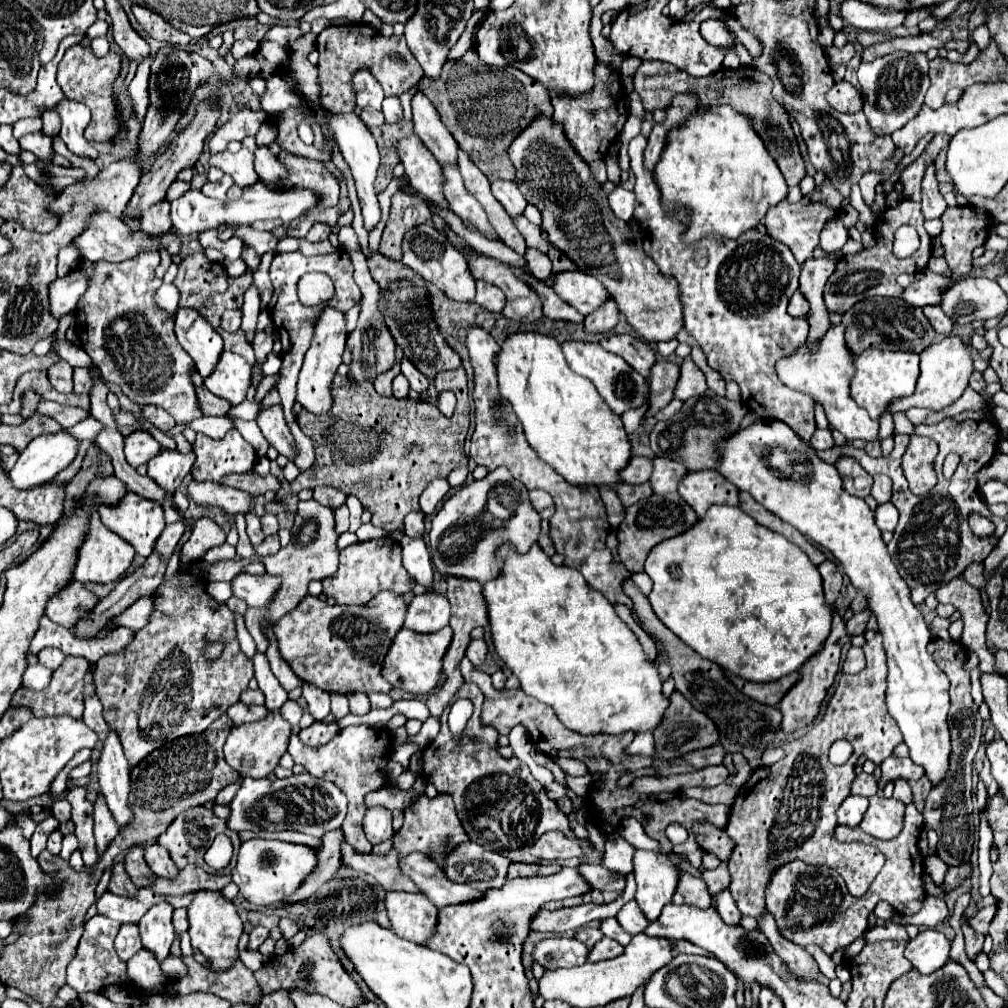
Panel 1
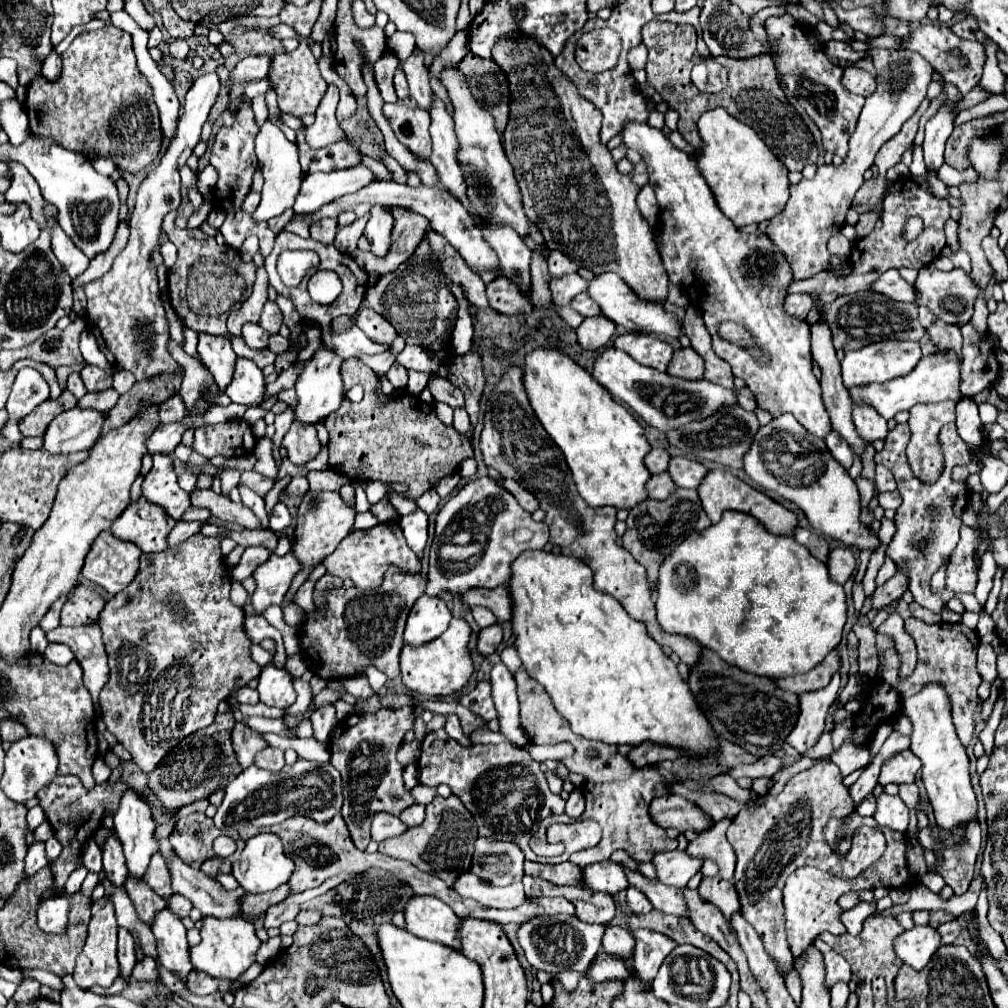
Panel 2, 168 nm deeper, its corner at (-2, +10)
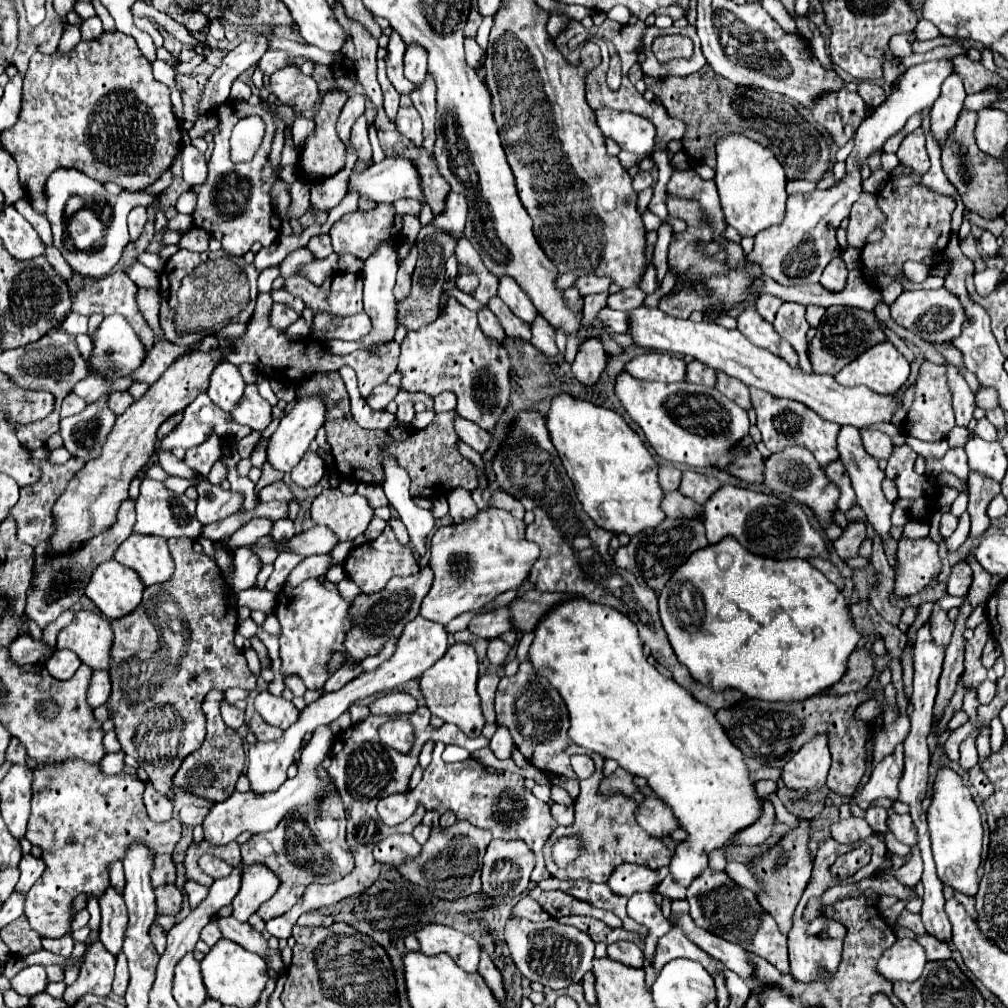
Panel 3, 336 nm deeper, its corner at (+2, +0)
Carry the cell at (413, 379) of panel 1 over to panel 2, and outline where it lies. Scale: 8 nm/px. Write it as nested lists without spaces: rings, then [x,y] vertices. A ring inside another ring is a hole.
[[[430,376],[428,380],[428,390],[434,396],[436,402],[444,402],[450,408],[464,408],[464,394],[460,388],[456,388],[452,382],[448,382],[446,378],[438,378],[438,376]]]

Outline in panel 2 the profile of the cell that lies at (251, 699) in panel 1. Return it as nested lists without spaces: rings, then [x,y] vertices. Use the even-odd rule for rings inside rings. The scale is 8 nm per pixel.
[[[244,686],[244,688],[240,688],[236,692],[236,702],[238,704],[258,704],[258,692],[248,688],[248,686]]]

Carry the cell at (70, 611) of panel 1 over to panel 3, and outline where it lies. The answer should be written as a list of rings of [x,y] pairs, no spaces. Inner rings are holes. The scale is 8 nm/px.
[[[78,610],[74,620],[56,636],[58,648],[70,648],[90,668],[108,670],[112,646],[110,622],[90,610]]]

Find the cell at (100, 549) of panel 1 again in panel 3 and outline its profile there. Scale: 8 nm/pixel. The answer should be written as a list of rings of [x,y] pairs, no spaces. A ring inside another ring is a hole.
[[[108,560],[98,564],[84,592],[108,620],[114,620],[130,614],[140,604],[142,590],[144,584],[132,568]]]

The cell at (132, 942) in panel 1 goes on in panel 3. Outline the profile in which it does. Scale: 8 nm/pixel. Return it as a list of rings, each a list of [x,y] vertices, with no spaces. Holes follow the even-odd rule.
[[[118,952],[116,956],[116,976],[114,976],[114,984],[112,984],[112,992],[122,996],[126,992],[128,986],[128,966],[126,966],[126,956],[124,952]]]

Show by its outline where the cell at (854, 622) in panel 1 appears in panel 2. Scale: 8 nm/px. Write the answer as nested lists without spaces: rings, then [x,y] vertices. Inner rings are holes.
[[[896,570],[896,574],[880,588],[876,588],[876,592],[872,594],[872,606],[874,610],[882,610],[886,606],[890,606],[892,602],[900,600],[902,594],[908,590],[908,574],[906,570]]]

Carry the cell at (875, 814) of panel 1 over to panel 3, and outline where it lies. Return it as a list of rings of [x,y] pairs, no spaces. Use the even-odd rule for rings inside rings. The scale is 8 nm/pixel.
[[[890,814],[890,820],[886,820],[886,822],[888,822],[890,832],[896,836],[896,840],[900,840],[902,844],[908,844],[908,846],[916,844],[916,828],[908,814]]]

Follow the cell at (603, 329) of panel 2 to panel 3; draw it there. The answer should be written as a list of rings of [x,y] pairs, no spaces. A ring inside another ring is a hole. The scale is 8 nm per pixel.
[[[586,340],[586,344],[582,344],[578,348],[576,360],[572,362],[572,374],[586,386],[592,386],[598,376],[602,374],[604,366],[606,366],[606,350],[602,348],[602,342],[598,340]]]

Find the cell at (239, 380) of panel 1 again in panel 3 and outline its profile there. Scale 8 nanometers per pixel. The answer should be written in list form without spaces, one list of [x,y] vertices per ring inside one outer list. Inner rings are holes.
[[[246,384],[246,392],[242,396],[242,404],[238,404],[238,408],[234,408],[232,418],[238,424],[246,424],[252,430],[262,432],[268,424],[270,424],[270,410],[272,406],[258,394],[256,384]]]

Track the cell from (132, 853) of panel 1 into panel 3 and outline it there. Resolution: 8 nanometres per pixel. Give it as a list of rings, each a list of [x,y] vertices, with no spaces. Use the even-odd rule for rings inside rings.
[[[164,884],[162,888],[154,888],[158,914],[178,914],[182,904],[182,894],[174,884]]]

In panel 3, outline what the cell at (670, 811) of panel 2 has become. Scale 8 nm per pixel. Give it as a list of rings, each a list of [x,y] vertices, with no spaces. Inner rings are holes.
[[[646,798],[644,802],[640,802],[636,820],[654,838],[670,836],[674,830],[680,828],[678,820],[672,816],[672,810],[660,798]]]

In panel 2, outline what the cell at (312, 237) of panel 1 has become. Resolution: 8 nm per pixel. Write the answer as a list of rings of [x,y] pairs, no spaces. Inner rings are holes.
[[[322,218],[322,220],[310,224],[310,234],[312,234],[312,238],[318,240],[318,242],[322,242],[322,244],[332,244],[336,232],[338,232],[336,218]]]

